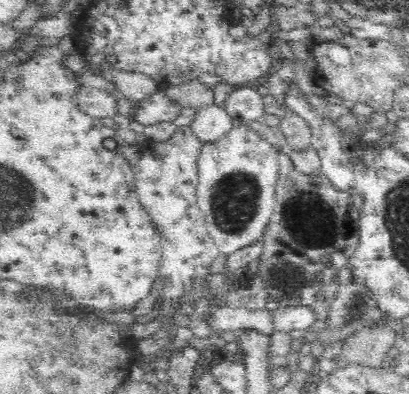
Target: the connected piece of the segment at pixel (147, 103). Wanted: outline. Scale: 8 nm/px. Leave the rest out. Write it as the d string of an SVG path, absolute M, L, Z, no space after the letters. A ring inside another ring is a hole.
M153 93L146 99L135 104L132 120L142 125L156 125L162 122L172 122L180 113L179 105L170 103L163 93Z

